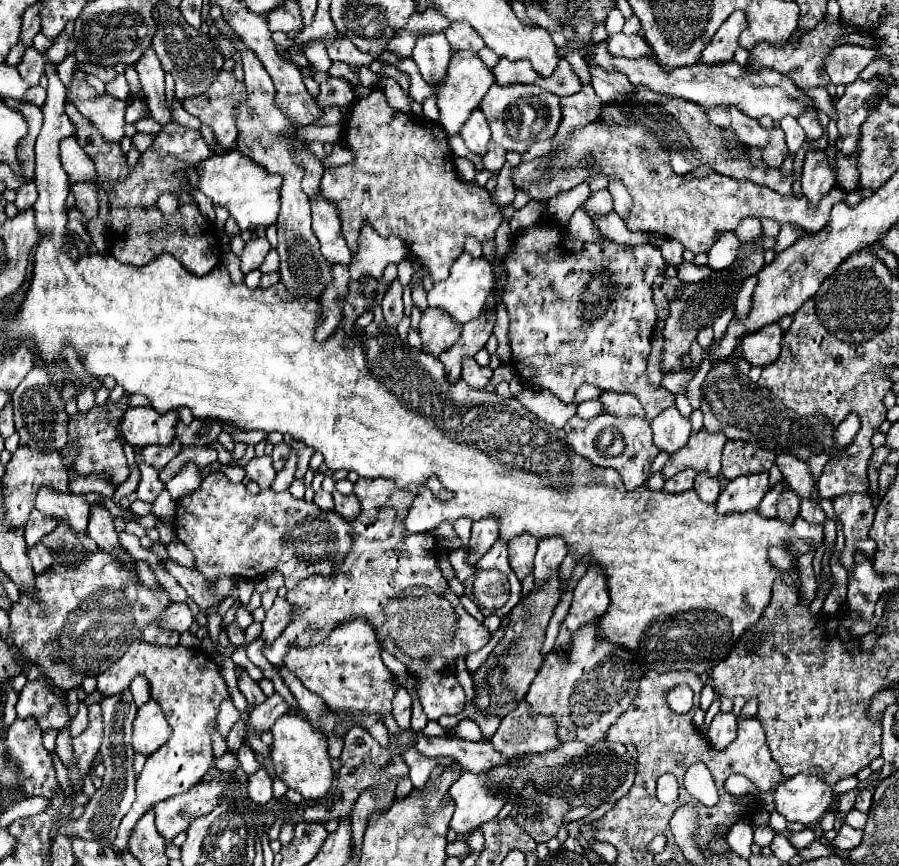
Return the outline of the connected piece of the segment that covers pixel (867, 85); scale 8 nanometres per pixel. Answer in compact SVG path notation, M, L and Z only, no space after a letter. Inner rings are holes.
M860 81L846 85L846 93L836 101L838 111L838 131L840 137L836 141L836 147L844 151L844 155L852 155L852 151L858 151L860 141L860 125L870 115L872 107L880 101L876 95L880 91L880 85L872 81Z

